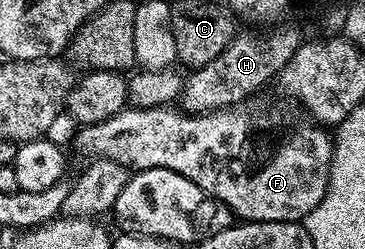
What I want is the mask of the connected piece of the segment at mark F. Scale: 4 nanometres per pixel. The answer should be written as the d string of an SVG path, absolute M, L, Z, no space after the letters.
M155 106L149 110L119 110L110 120L77 129L80 131L76 134L76 146L88 156L109 158L133 171L166 168L178 172L186 176L186 180L198 184L198 188L205 190L217 203L224 205L225 202L237 214L237 219L246 222L300 222L318 206L328 190L333 139L329 131L315 121L299 118L288 110L260 110L255 114L245 108L225 108L206 114L189 114L172 109L176 108Z

